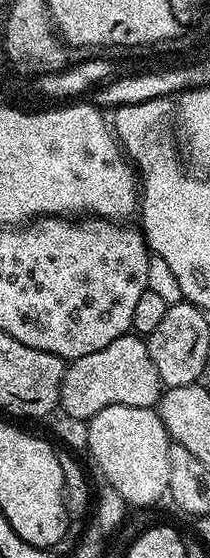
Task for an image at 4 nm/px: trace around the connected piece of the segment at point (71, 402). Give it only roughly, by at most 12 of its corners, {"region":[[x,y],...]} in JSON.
{"region":[[133,332],[73,359],[60,410],[90,419],[116,404],[157,407],[164,393]]}

